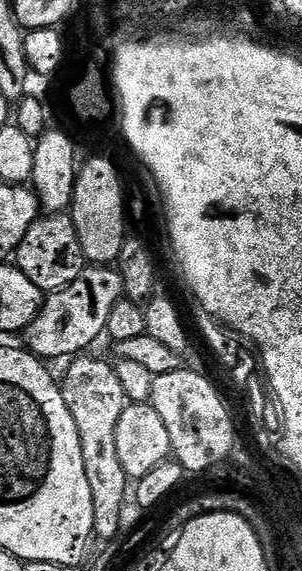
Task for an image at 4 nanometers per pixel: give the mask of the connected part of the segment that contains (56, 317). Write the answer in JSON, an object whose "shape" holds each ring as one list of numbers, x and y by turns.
{"shape":[[87,266,83,268,82,273,71,284,49,293,45,297,40,314,36,314,36,318,24,333,25,347,46,362,58,360,61,356,74,358,87,350,93,349,90,347,98,339,103,339,108,326,108,317,112,315,112,306,116,306,116,302,120,299,123,299,123,288,122,276,118,270,110,266]]}

